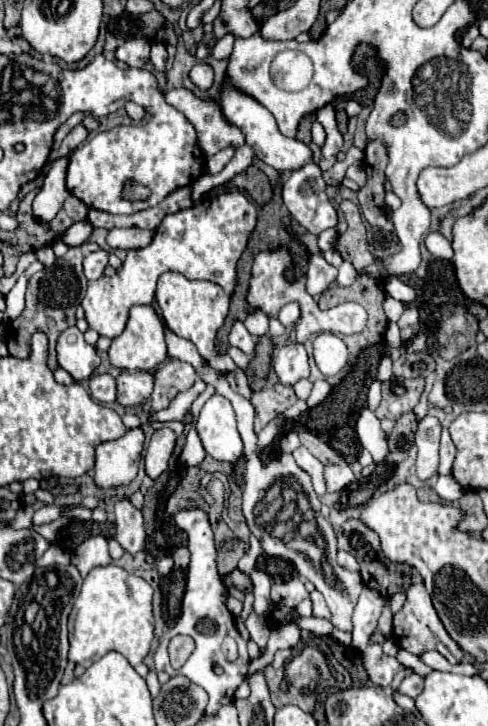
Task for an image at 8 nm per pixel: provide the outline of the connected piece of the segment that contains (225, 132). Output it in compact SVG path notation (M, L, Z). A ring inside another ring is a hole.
M174 88L166 92L166 102L180 110L194 124L198 132L198 144L208 158L228 146L240 148L244 144L242 132L224 120L224 114L216 102L202 100L186 88Z

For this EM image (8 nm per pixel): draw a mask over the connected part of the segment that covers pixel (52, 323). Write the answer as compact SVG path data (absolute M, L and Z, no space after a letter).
M82 244L82 246L76 246L76 248L70 248L64 258L56 260L56 264L52 268L46 268L44 272L44 278L40 280L40 290L38 290L38 302L36 304L26 304L26 310L20 314L18 320L10 322L8 328L6 328L6 344L8 344L8 352L16 358L26 358L26 354L30 352L30 338L34 334L34 330L42 330L46 332L48 340L50 340L50 356L48 356L48 366L50 370L56 370L58 368L58 362L56 362L56 340L58 336L76 324L76 308L78 304L82 302L84 294L86 294L86 276L82 272L82 260L86 254L90 252L96 252L100 246L98 244Z

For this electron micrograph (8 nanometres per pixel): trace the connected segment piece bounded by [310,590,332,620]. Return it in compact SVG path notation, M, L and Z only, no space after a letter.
M314 590L314 592L310 594L310 600L312 600L312 616L316 616L316 618L326 618L326 620L332 618L332 614L330 614L330 610L328 610L322 594L318 594L318 590Z

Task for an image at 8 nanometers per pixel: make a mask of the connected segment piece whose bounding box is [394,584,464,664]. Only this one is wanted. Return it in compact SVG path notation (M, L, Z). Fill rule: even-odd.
M412 584L406 590L406 602L400 608L400 612L394 614L394 636L398 640L398 646L402 646L404 650L416 656L426 650L438 650L451 664L458 664L464 658L464 652L460 650L460 646L446 634L424 584Z

